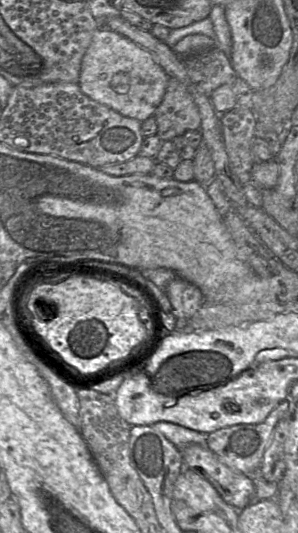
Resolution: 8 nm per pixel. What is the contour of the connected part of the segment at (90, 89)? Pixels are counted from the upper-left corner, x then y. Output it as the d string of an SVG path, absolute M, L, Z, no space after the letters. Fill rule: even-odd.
M99 27L83 56L78 86L93 101L143 122L154 116L169 78L147 50L113 30Z

